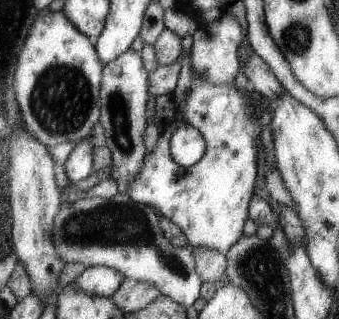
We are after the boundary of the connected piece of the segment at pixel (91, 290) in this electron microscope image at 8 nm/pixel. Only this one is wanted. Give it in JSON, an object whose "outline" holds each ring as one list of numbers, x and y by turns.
{"outline":[[91,266,83,270,79,278,73,281,73,286,83,290,85,294,112,297,121,286,124,277,121,272,109,266]]}

